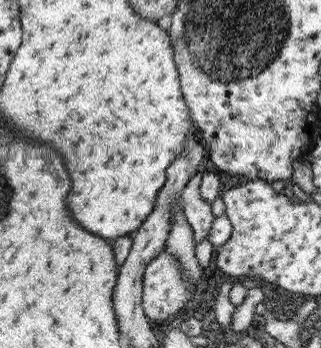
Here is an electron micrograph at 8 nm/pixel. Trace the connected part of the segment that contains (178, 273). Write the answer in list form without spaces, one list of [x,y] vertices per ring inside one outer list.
[[[161,251],[144,268],[140,299],[143,314],[157,324],[184,309],[188,285],[178,263]]]

